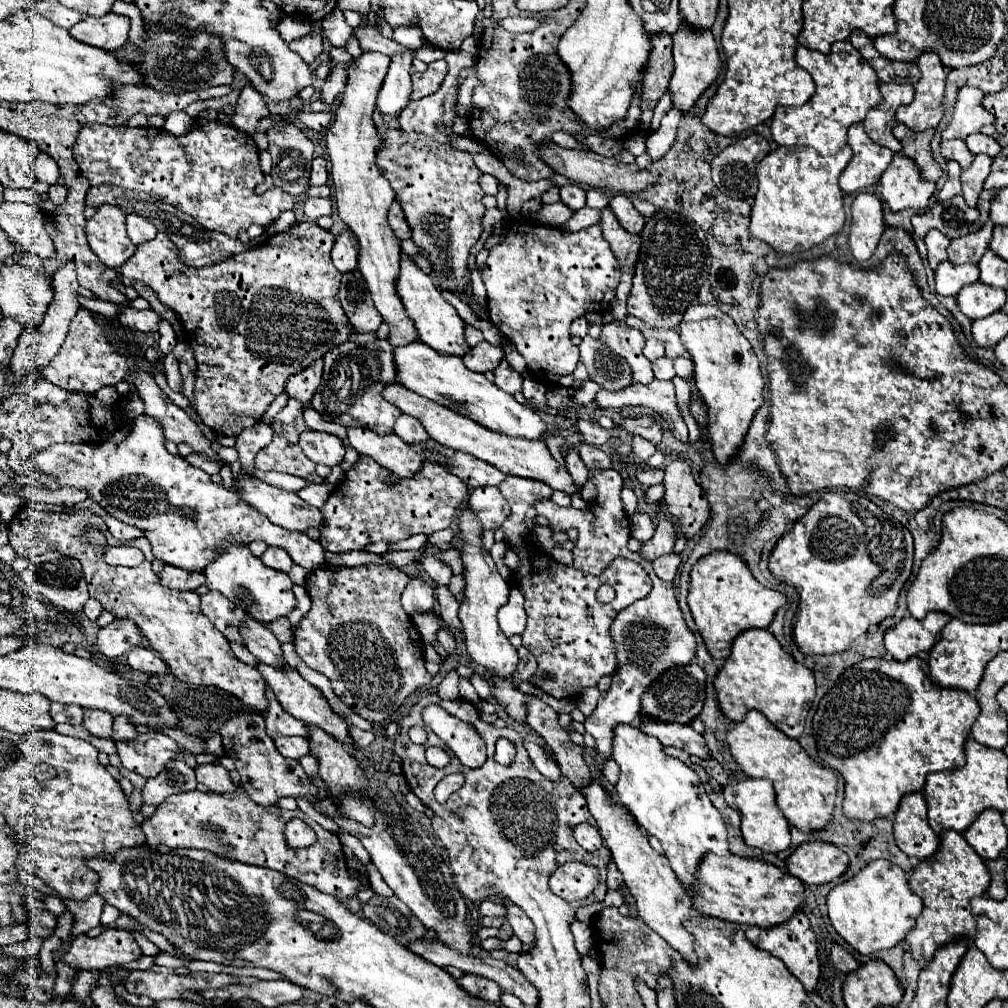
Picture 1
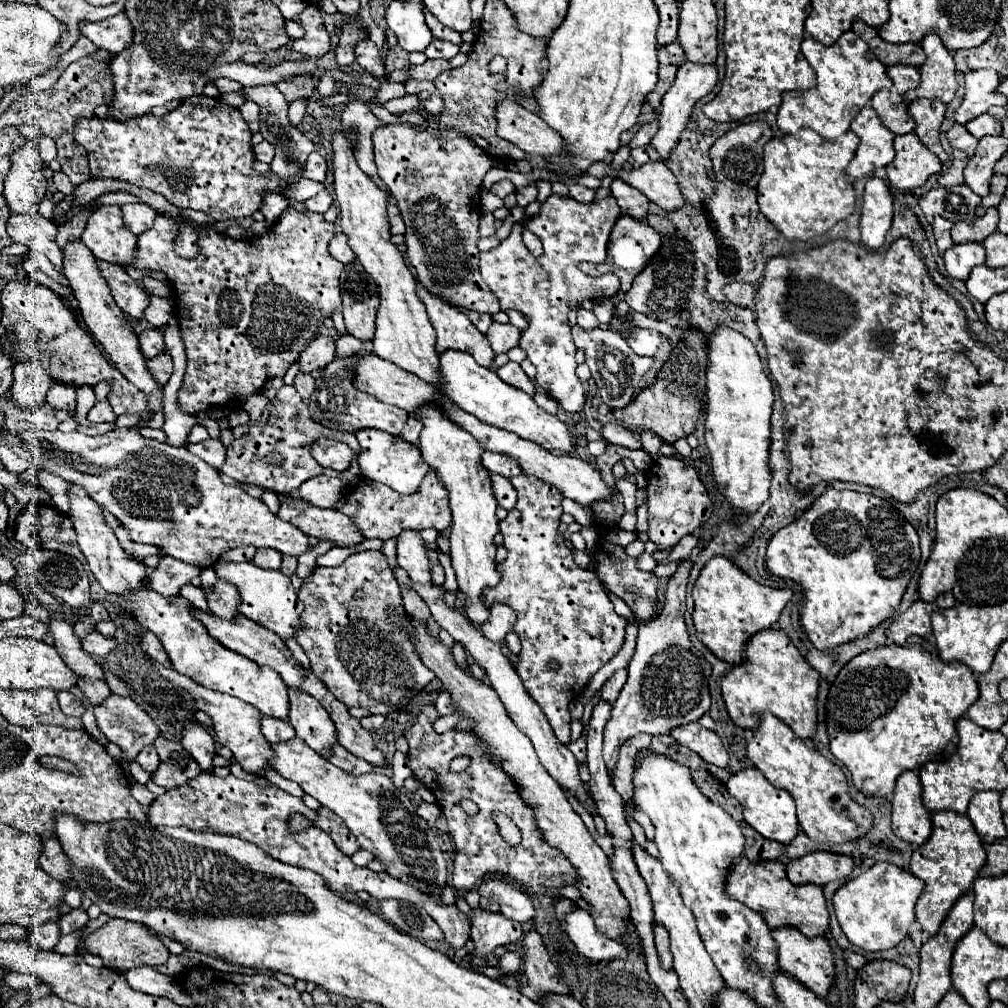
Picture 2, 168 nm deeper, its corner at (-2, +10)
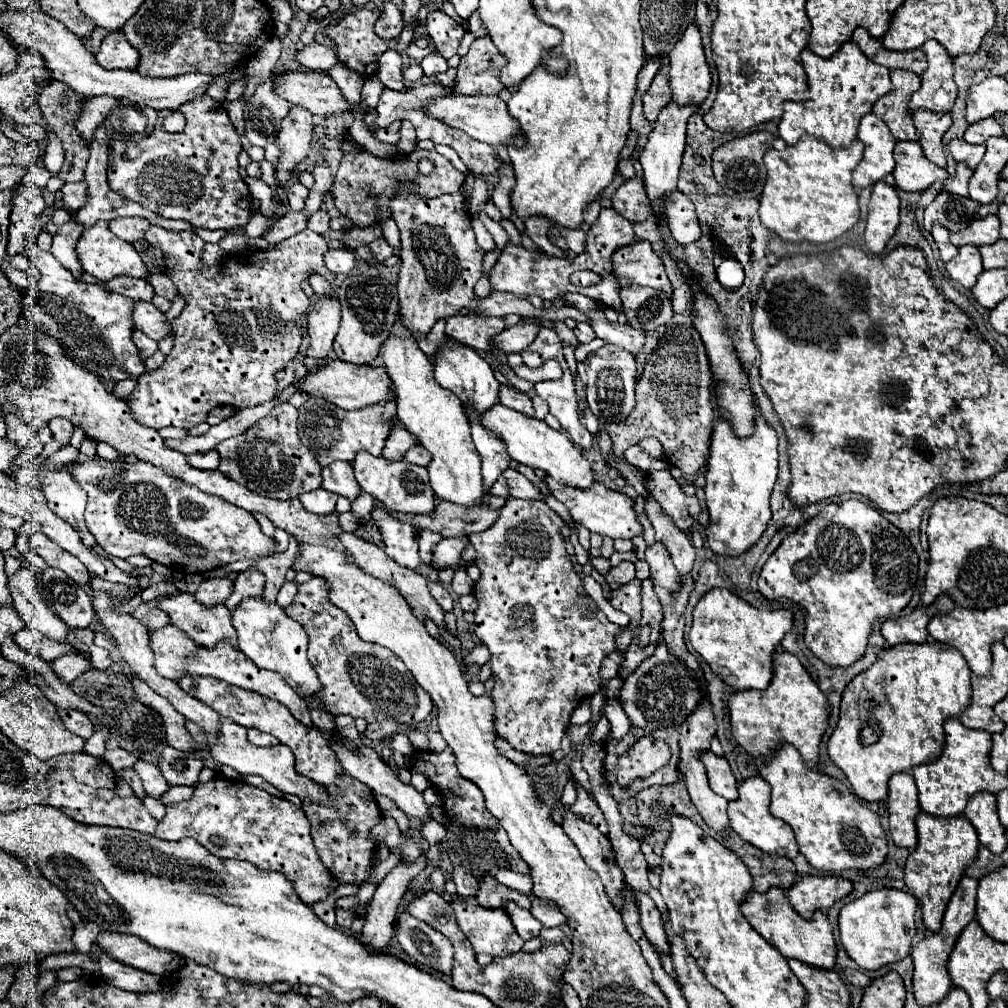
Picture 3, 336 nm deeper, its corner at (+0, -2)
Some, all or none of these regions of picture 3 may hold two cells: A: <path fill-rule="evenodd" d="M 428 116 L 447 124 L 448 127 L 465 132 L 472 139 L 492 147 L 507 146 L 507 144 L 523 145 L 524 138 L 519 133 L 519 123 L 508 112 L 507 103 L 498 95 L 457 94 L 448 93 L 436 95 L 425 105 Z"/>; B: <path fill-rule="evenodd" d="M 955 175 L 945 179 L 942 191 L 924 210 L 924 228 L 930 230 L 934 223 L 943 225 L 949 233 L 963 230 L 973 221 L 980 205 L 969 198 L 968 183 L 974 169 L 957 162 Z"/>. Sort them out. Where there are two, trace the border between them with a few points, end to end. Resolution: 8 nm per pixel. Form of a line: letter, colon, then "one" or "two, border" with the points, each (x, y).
A: one
B: two, border (942, 191), (945, 190), (968, 197)

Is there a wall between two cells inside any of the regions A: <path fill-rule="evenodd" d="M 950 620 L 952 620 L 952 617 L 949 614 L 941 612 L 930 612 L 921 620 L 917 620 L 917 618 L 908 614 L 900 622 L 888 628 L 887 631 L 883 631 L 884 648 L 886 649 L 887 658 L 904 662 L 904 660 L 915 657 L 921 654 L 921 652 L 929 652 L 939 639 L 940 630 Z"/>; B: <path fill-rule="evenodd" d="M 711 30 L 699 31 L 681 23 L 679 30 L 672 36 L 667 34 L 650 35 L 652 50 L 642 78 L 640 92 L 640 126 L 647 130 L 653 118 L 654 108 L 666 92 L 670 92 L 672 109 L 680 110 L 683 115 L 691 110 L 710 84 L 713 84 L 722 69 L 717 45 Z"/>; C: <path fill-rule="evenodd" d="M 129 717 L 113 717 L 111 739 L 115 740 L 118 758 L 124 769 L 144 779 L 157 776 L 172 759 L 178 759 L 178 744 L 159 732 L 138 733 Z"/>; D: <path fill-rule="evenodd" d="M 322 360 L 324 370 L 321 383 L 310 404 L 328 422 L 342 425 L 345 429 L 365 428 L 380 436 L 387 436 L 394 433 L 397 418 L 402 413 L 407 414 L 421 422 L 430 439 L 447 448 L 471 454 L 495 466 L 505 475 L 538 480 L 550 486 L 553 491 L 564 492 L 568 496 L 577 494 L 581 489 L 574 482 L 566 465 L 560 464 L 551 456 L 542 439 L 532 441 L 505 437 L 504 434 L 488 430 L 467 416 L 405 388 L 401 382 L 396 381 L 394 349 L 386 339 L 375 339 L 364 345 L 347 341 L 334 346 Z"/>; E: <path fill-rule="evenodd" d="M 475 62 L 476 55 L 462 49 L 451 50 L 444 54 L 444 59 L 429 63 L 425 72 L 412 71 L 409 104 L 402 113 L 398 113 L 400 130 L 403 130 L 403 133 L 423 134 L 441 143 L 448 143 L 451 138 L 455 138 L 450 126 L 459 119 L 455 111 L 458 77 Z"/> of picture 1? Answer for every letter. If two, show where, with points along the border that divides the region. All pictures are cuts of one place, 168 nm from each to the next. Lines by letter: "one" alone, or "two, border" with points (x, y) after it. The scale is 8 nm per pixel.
A: one
B: two, border (671, 36), (673, 68), (668, 81), (669, 91)
C: two, border (139, 733), (134, 741), (118, 741), (116, 743)
D: two, border (395, 381), (388, 383), (380, 391), (380, 394), (401, 413)
E: two, border (444, 58), (447, 63), (447, 73), (438, 88), (433, 93), (418, 100), (410, 101)

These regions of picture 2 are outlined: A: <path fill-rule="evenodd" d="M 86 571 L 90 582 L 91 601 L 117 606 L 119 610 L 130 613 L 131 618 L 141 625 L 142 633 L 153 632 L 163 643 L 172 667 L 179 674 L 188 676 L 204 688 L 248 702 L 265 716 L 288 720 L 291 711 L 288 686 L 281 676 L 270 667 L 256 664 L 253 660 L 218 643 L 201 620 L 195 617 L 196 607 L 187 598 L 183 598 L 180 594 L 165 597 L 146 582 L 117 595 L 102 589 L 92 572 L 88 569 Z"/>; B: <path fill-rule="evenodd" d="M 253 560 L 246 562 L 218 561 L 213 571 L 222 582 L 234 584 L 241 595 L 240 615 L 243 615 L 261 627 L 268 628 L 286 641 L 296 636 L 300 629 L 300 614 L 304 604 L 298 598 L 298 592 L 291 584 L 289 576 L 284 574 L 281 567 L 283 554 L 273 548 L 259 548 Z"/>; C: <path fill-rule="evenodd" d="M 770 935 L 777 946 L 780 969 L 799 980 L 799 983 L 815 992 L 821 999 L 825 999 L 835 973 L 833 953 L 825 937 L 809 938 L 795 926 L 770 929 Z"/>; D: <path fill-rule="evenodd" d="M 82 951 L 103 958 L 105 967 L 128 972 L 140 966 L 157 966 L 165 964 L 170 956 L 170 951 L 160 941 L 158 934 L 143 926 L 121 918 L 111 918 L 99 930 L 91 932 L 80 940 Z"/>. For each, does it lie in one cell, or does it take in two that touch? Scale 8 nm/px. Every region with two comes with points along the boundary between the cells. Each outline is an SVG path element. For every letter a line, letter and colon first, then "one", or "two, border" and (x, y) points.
A: one
B: two, border (251, 561), (261, 567), (278, 569)
C: one
D: one

